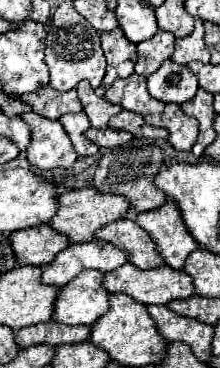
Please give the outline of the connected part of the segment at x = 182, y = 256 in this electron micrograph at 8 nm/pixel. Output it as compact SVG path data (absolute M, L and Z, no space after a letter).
M168 200L156 210L140 212L136 222L154 238L158 252L170 268L182 268L188 254L198 248L198 242L188 232L182 212L174 200Z

